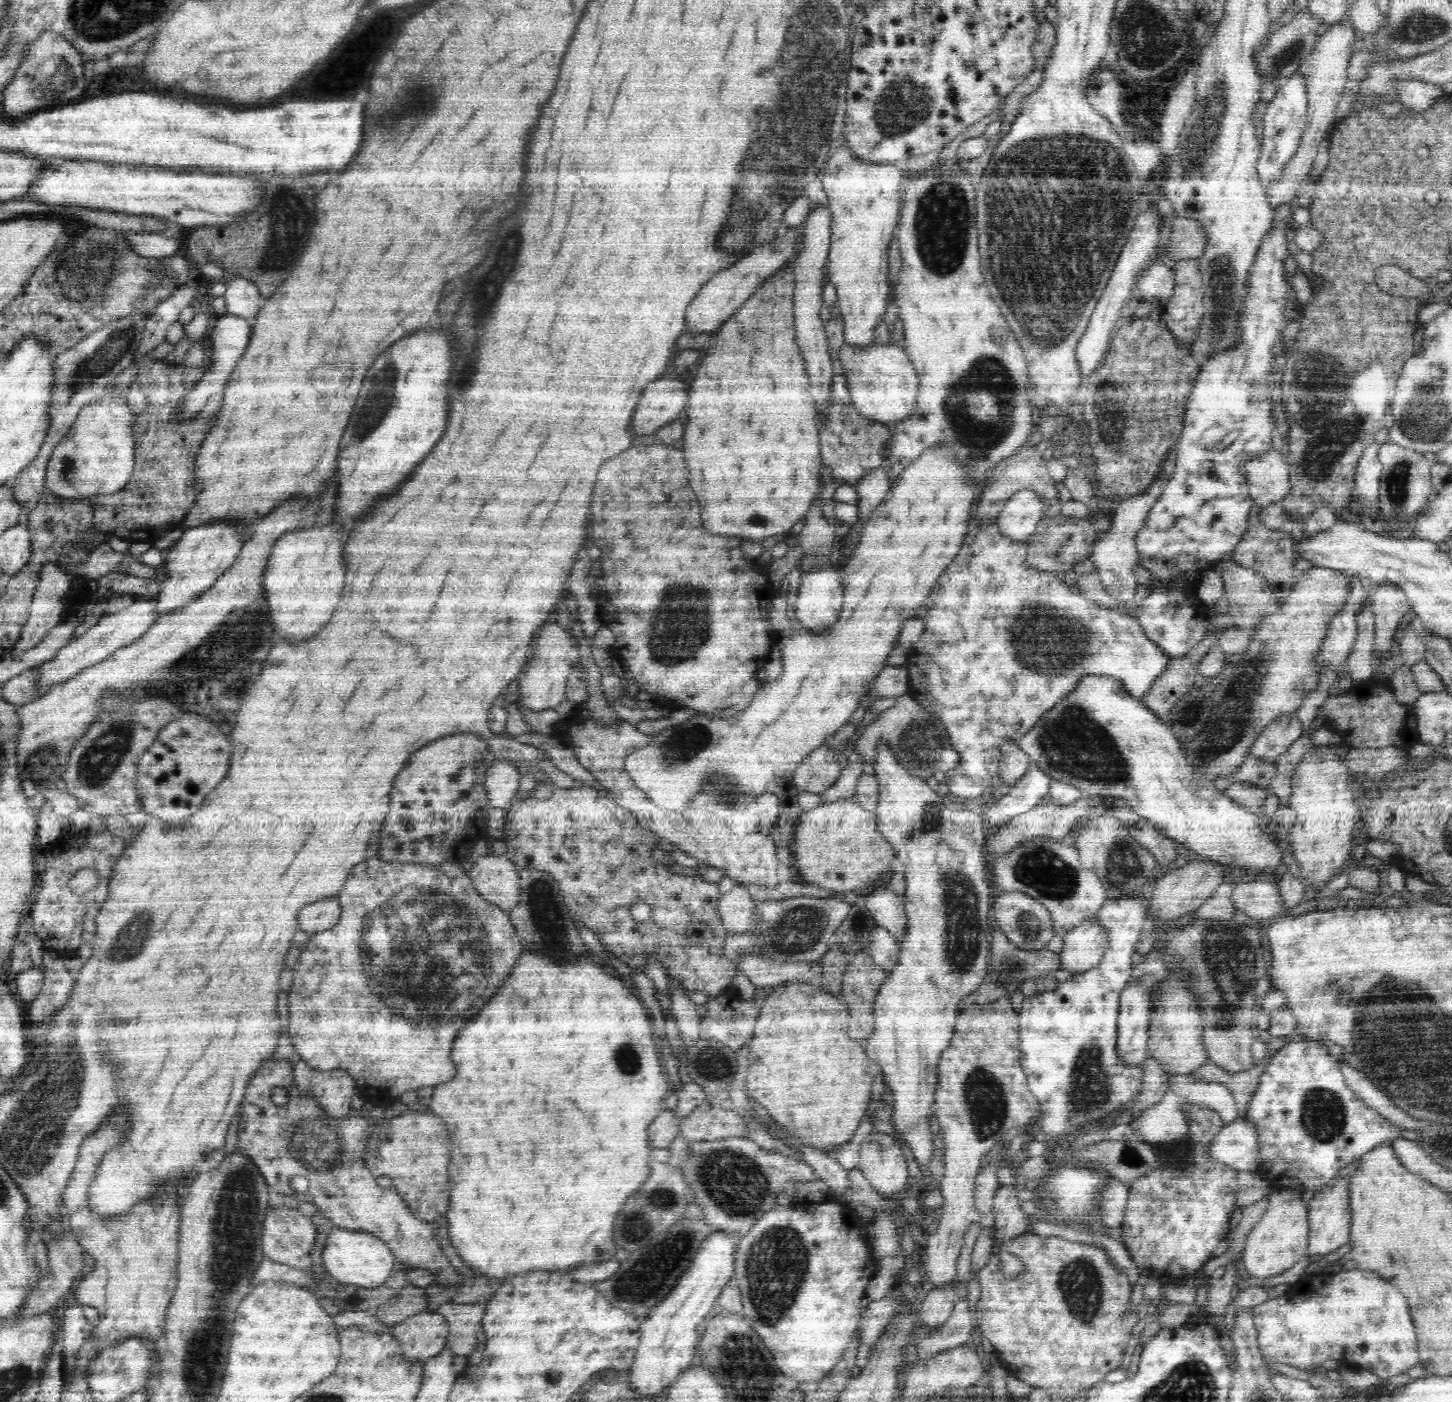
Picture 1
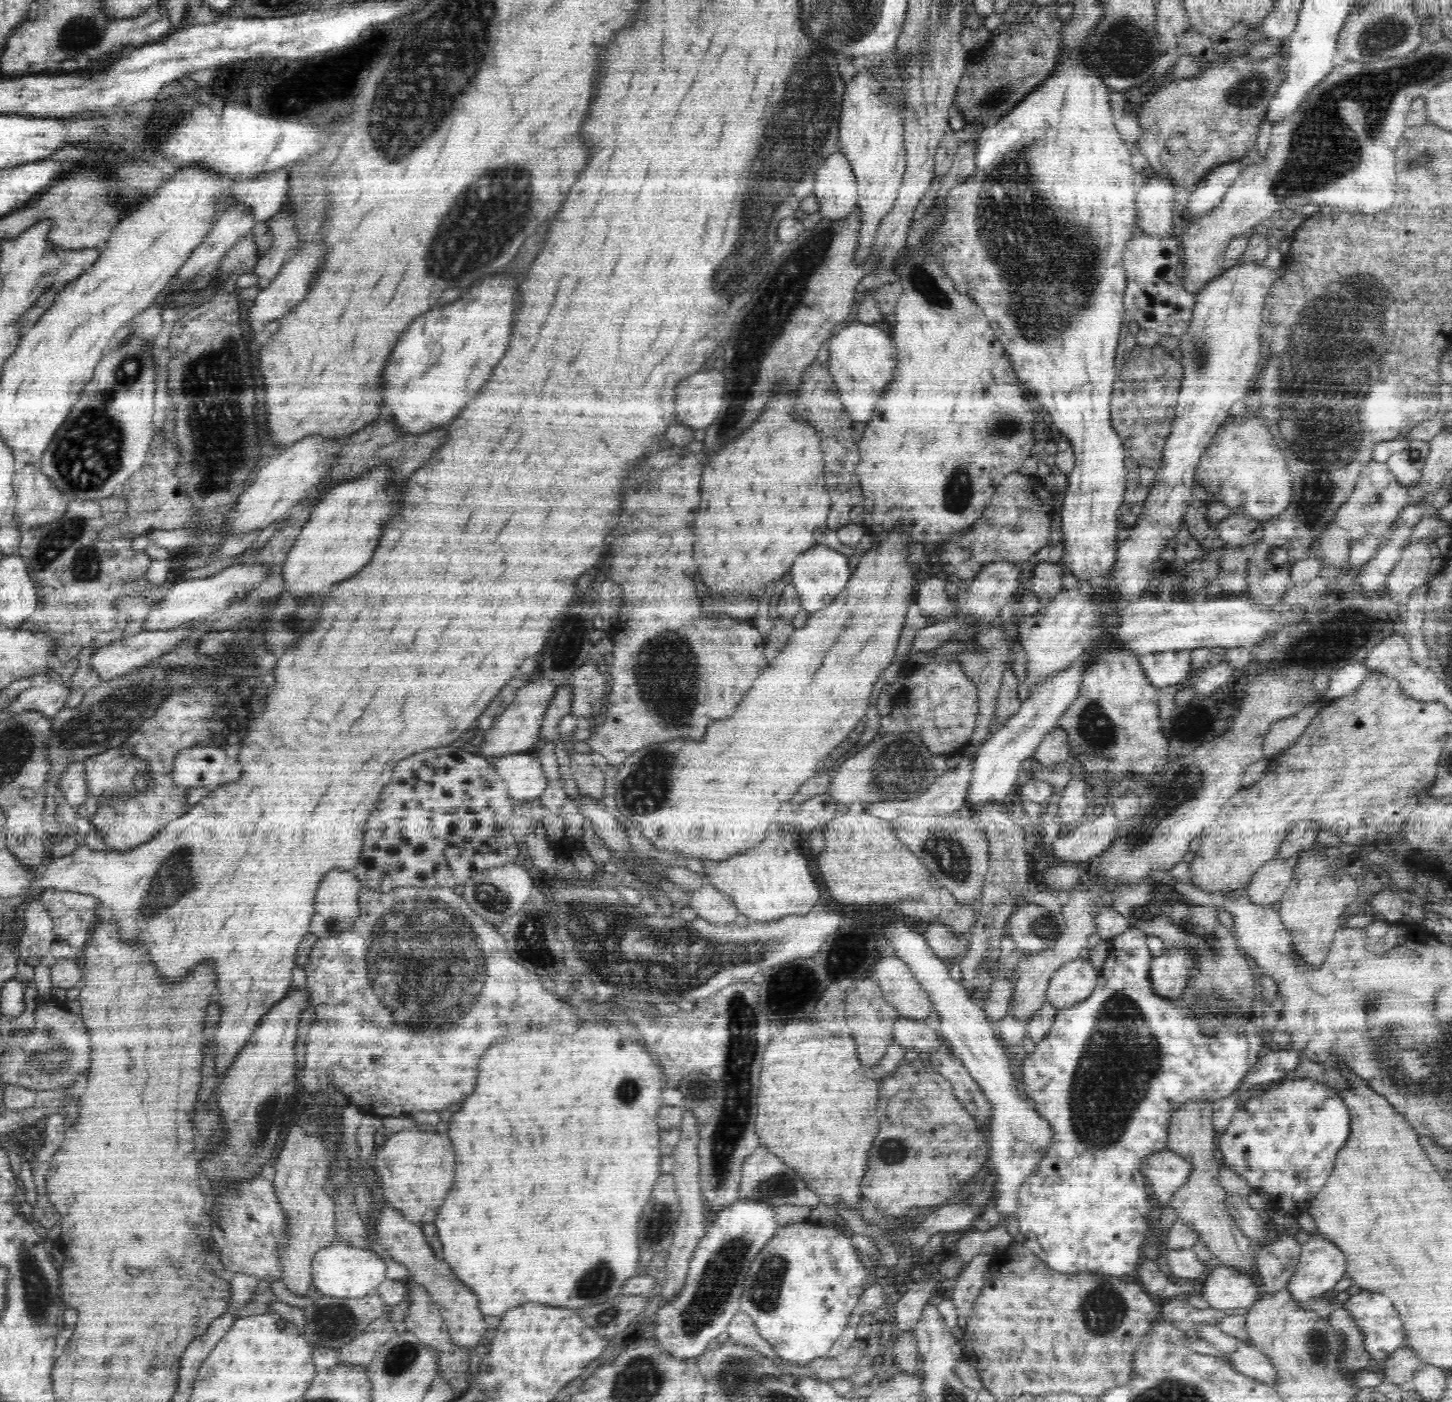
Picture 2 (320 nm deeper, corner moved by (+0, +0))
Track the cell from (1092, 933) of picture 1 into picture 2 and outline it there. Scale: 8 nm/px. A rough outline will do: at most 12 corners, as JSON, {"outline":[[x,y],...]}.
{"outline":[[1091,961],[1066,962],[1044,1001],[1060,1011],[1086,1001],[1099,972]]}

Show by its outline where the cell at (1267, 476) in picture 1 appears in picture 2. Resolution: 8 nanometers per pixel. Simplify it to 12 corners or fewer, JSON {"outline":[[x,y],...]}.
{"outline":[[1227,416],[1194,480],[1263,523],[1292,500],[1292,473],[1256,416]]}

